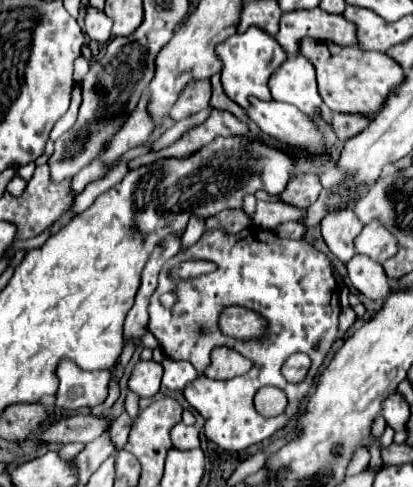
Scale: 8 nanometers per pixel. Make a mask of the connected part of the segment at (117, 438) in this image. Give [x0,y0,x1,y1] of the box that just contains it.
[111,412,133,450]

